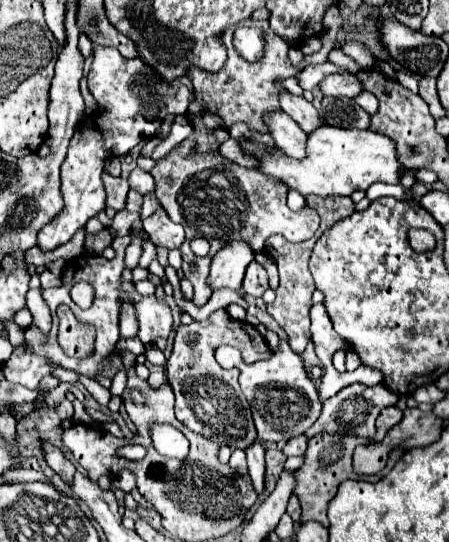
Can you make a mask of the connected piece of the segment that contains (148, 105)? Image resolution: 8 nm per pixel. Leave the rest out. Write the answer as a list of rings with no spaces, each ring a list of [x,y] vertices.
[[[106,46],[94,48],[94,62],[88,74],[88,88],[94,94],[100,108],[90,120],[82,122],[76,128],[70,140],[68,154],[62,164],[62,194],[66,206],[60,212],[60,218],[44,226],[44,230],[40,230],[38,234],[38,248],[42,248],[44,252],[52,252],[58,246],[66,244],[92,216],[104,210],[106,192],[100,176],[104,172],[104,160],[108,156],[128,154],[138,142],[156,134],[160,122],[168,114],[186,114],[194,94],[188,76],[178,78],[176,82],[172,82],[172,86],[160,82],[164,90],[138,90],[136,78],[140,74],[146,76],[148,80],[160,82],[160,78],[156,78],[156,72],[142,58],[128,60],[116,48],[106,48]]]

